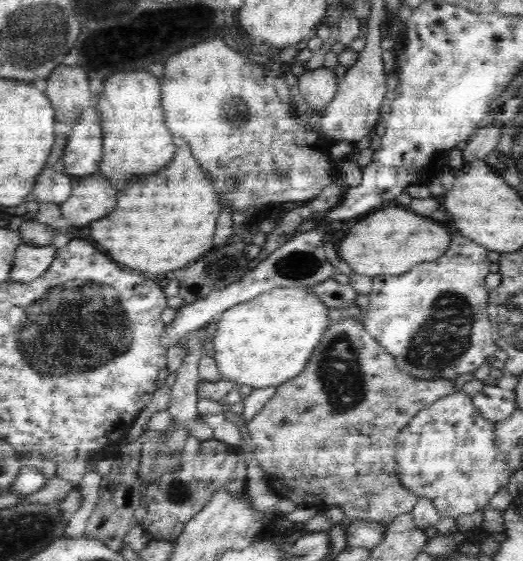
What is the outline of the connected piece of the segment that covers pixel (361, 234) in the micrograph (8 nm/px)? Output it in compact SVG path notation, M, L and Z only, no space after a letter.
M387 204L369 212L363 216L362 220L357 221L338 244L337 254L342 262L346 262L352 268L354 274L370 277L382 274L399 275L410 270L415 264L432 262L436 258L444 256L444 252L450 246L452 235L453 230L448 223L437 222L427 216L412 213L408 208L400 205Z

